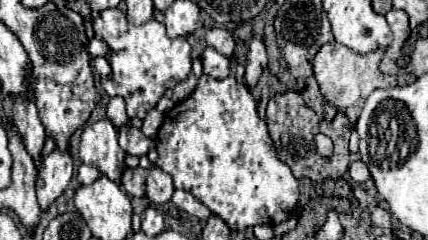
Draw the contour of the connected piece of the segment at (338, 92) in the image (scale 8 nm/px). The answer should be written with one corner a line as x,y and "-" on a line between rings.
329,42
317,52
313,60
313,74
321,88
325,102
335,106
337,112
345,114
351,124
357,122
367,96
373,90
387,86
387,80
379,70
379,62
383,54
385,54
383,50
375,50
371,54
355,54
353,50
347,50
345,46
341,46
339,42

